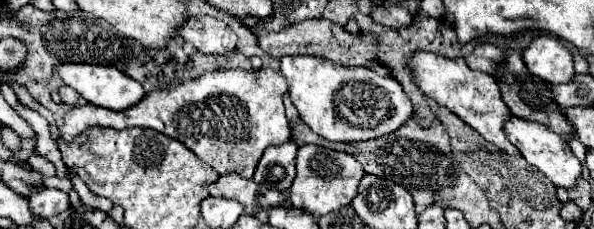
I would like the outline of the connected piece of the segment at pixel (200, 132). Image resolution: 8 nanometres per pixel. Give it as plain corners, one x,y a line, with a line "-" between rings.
262,68
256,72
204,72
198,78
176,86
150,90
138,104
134,104
134,108
122,112
114,112
94,104
74,106
64,116
64,126
60,128
58,138
70,144
90,126
114,130
124,130
132,126
152,128
182,142
216,172
238,172
242,178
252,178
256,164
264,154
264,148
278,146
290,140
290,124
282,104
284,94
288,94
286,78
270,68

